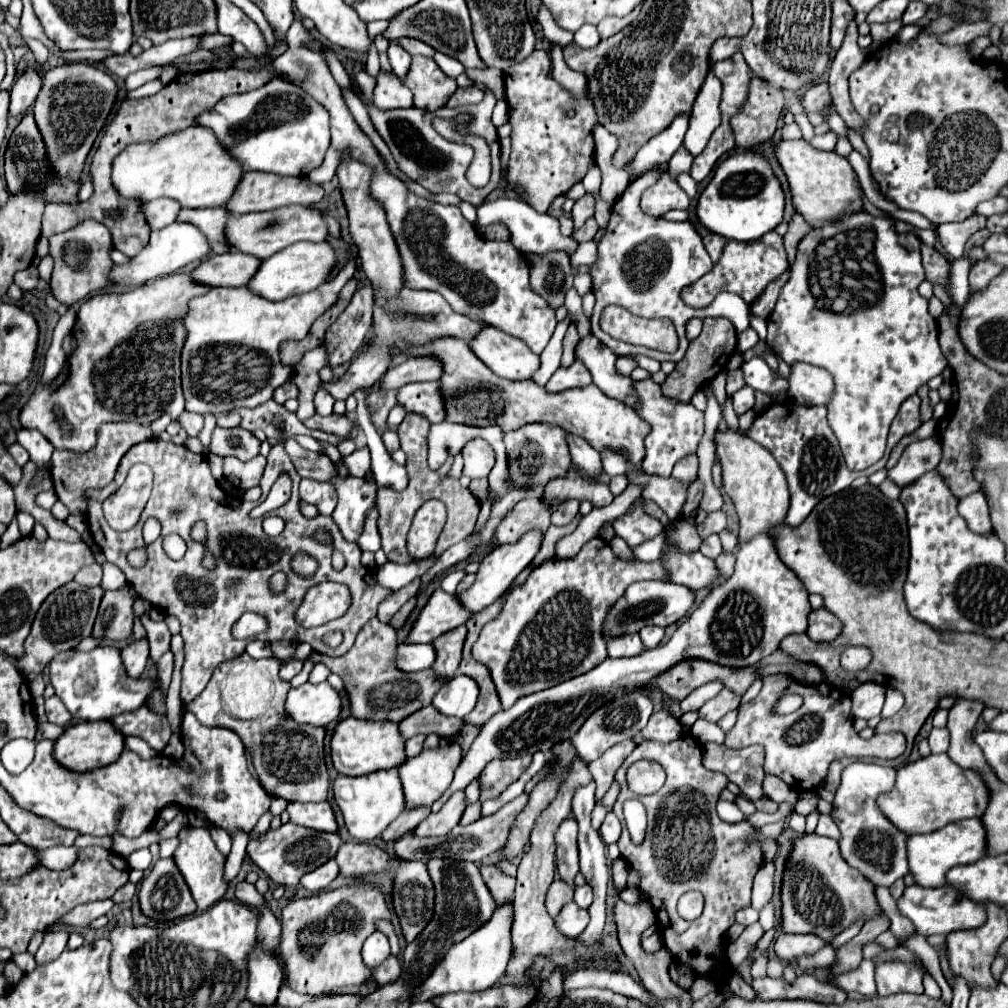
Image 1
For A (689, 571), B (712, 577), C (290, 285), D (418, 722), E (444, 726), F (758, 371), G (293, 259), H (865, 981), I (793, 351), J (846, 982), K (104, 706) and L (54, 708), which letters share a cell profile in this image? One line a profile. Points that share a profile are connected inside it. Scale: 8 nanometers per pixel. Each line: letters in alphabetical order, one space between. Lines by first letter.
A B
C G
D E
F
H J
I
K
L

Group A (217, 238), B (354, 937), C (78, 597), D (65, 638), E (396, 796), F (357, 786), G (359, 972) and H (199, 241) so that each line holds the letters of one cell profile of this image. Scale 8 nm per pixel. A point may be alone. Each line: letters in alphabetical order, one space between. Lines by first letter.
A
B G
C D
E F
H

